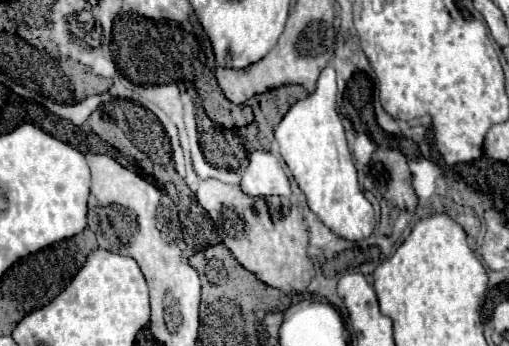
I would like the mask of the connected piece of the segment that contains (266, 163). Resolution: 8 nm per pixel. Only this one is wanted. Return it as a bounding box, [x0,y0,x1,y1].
[241,152,291,196]

